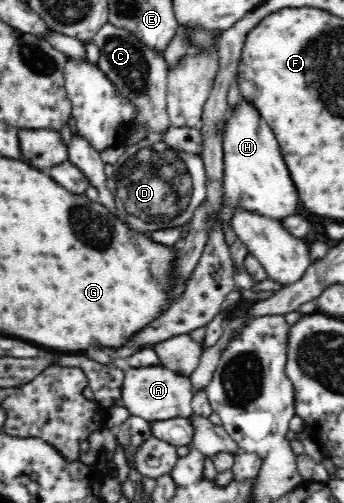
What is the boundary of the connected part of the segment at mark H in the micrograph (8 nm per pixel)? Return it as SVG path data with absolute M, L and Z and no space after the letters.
M241 98L231 117L226 119L222 146L224 149L223 209L219 220L230 227L236 210L255 212L277 221L297 215L299 192L291 180L279 142L267 122L263 121L257 108Z

